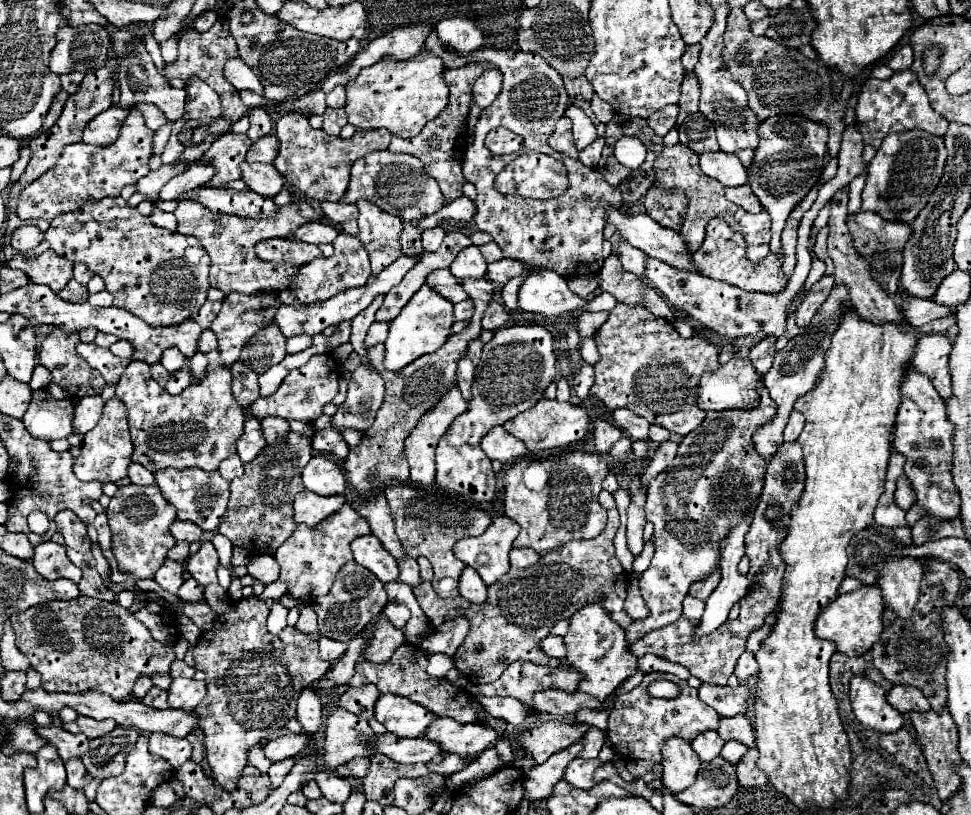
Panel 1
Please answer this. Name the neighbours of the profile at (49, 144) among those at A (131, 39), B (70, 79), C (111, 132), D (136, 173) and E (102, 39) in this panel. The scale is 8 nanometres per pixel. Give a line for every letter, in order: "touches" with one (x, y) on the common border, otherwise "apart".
A: touches (115, 67)
B: touches (79, 84)
C: touches (91, 120)
D: touches (43, 172)
E: touches (99, 66)

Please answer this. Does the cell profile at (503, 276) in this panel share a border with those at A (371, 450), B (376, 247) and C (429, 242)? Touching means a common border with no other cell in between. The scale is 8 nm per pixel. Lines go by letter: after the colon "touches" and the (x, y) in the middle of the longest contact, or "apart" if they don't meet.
A: touches (490, 280)
B: apart
C: apart

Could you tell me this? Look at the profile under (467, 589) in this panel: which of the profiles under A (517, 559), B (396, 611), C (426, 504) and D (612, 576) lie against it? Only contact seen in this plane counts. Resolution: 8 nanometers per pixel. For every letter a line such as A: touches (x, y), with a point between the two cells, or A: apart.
A: apart
B: apart
C: touches (459, 580)
D: touches (475, 602)

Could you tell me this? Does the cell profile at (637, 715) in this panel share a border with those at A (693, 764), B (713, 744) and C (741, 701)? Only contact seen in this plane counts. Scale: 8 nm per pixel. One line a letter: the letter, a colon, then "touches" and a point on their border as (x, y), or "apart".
A: touches (671, 738)
B: touches (703, 732)
C: touches (707, 704)

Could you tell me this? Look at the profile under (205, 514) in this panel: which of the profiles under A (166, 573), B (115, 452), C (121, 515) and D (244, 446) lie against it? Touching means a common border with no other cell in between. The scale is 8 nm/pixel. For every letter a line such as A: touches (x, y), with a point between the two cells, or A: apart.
A: apart
B: apart
C: touches (166, 499)
D: apart

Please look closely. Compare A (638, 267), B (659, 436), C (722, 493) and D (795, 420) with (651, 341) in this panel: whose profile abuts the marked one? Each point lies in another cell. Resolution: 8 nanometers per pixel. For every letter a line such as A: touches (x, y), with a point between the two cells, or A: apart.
A: apart
B: touches (666, 429)
C: touches (697, 426)
D: apart

